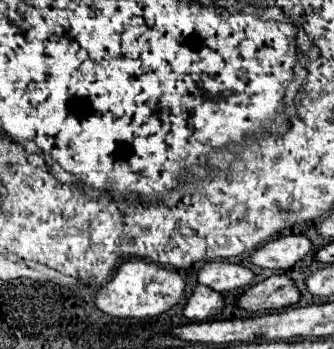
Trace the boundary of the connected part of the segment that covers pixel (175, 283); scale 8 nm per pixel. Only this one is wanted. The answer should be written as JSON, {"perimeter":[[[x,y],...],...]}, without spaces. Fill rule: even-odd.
{"perimeter":[[[128,259],[120,263],[116,275],[106,285],[100,287],[100,291],[96,293],[96,307],[112,317],[132,317],[132,319],[154,317],[180,303],[184,299],[184,287],[186,283],[176,271],[164,269],[144,259]]]}

